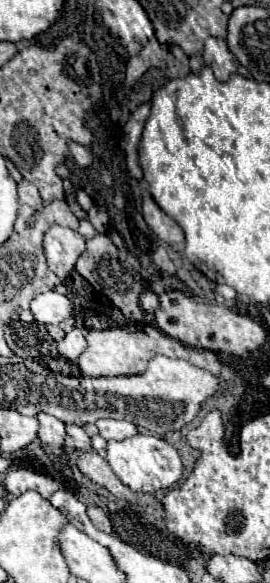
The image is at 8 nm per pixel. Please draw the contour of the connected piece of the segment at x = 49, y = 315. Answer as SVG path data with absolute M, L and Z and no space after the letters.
M58 291L42 293L30 303L30 311L34 313L38 323L60 323L62 319L72 315L72 309L72 301Z

